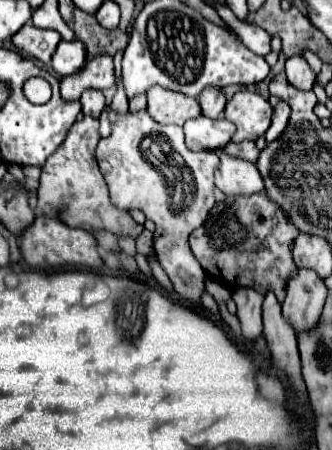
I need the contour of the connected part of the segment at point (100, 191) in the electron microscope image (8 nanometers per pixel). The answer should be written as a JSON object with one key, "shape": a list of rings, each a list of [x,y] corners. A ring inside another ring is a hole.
{"shape":[[[84,116],[80,122],[74,122],[70,136],[62,142],[62,148],[50,156],[42,168],[40,186],[38,186],[38,208],[46,214],[56,214],[72,228],[92,230],[110,230],[112,234],[128,234],[136,238],[142,232],[142,226],[132,220],[128,210],[120,210],[112,204],[104,178],[100,176],[94,150],[98,144],[98,120]]]}

